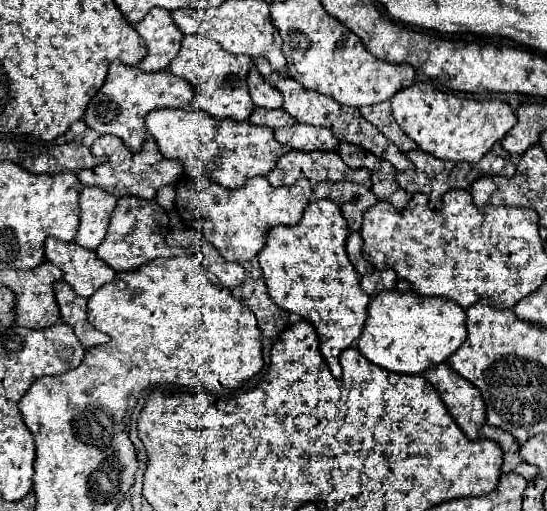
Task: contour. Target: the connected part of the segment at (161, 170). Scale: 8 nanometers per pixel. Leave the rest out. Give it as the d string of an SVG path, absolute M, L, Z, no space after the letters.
M100 136L94 144L92 144L92 152L94 154L104 154L108 156L108 160L96 168L90 168L90 170L82 170L78 174L80 182L84 186L98 186L98 188L104 188L108 192L112 192L114 196L122 198L122 196L140 196L140 198L146 198L146 200L152 200L158 192L158 188L166 186L166 184L174 184L182 174L184 174L184 168L180 162L176 160L166 160L160 152L158 152L158 146L156 146L156 140L154 138L148 138L144 142L144 148L136 154L132 154L124 142L118 138L118 136Z

